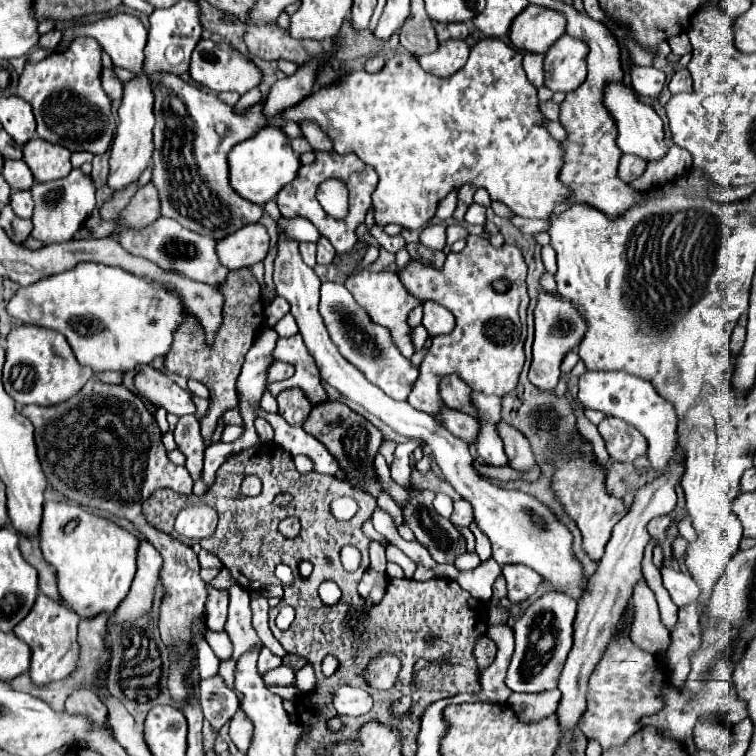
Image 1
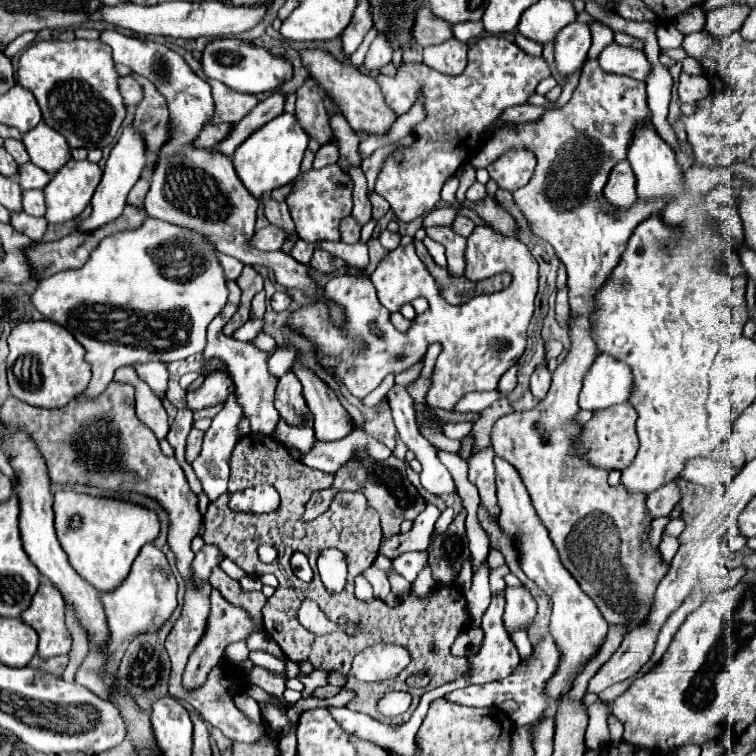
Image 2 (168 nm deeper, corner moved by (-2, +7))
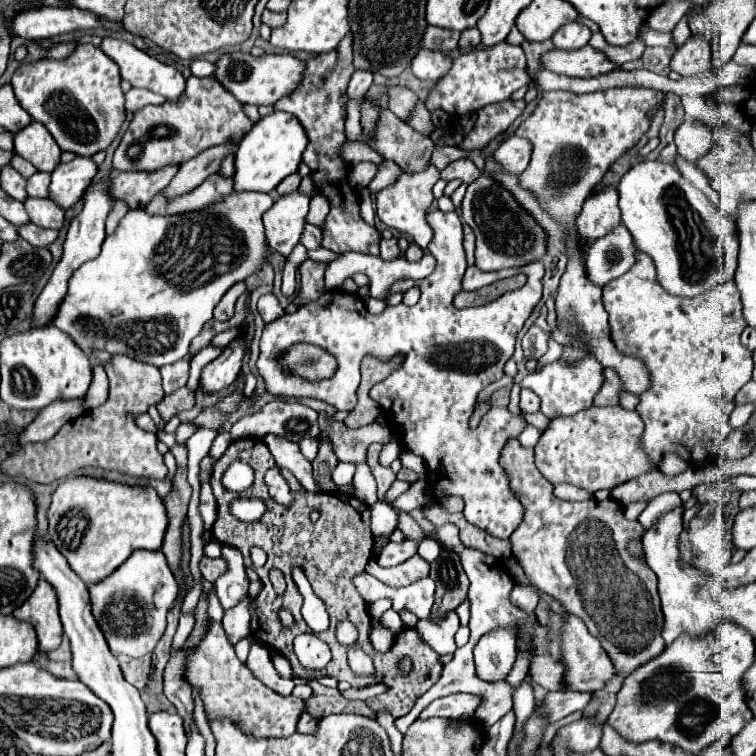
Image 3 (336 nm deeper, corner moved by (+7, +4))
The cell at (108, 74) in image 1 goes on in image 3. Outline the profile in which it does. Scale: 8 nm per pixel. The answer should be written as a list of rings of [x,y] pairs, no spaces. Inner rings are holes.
[[[129,89],[125,93],[125,109],[131,111],[131,113],[133,111],[139,111],[141,107],[145,107],[149,103],[159,105],[159,103],[165,103],[165,99],[161,95],[155,95],[151,91],[145,91],[145,89]]]

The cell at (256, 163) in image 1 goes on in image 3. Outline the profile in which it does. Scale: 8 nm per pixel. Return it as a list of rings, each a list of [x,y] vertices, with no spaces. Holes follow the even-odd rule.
[[[275,111],[259,119],[237,145],[235,175],[233,175],[235,191],[271,193],[287,175],[297,171],[305,147],[307,147],[307,135],[297,117],[287,115],[283,111]]]

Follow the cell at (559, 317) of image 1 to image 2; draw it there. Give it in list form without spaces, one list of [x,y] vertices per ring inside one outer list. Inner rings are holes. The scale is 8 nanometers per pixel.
[[[540,366],[534,370],[532,378],[530,378],[530,392],[536,400],[544,400],[550,388],[550,372],[546,366]]]

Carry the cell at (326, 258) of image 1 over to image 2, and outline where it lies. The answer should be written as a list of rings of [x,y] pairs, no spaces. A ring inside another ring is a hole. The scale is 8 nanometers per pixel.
[[[316,248],[314,258],[312,258],[312,262],[310,262],[310,268],[316,270],[316,272],[322,272],[322,274],[338,272],[338,270],[344,268],[344,266],[346,266],[346,262],[344,262],[342,258],[334,256],[334,254],[326,252],[326,250],[320,250],[320,248]]]

